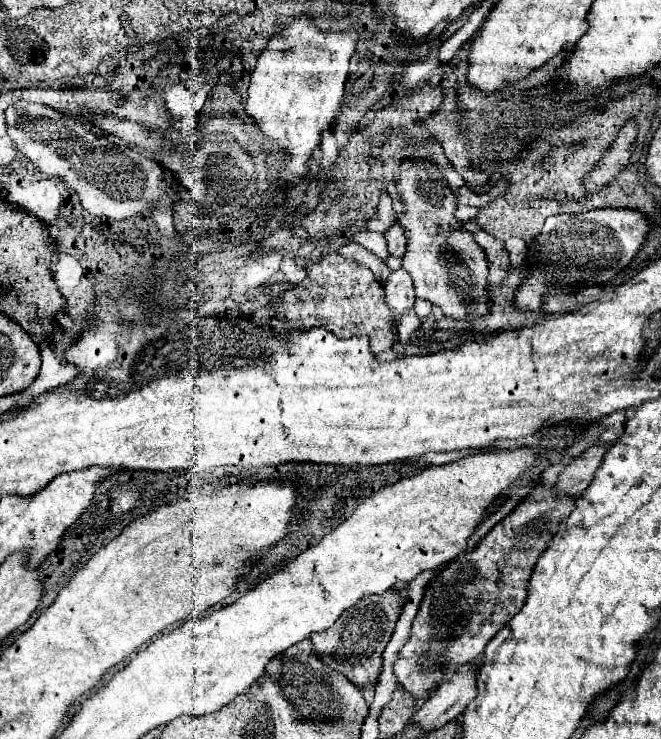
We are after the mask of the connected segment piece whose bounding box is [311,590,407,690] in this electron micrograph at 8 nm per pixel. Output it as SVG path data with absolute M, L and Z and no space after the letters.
M391 590L381 598L369 598L367 604L361 602L355 608L343 612L343 616L339 616L339 620L329 630L311 634L311 642L319 660L329 668L341 672L361 690L365 690L367 686L375 686L383 664L383 650L395 632L395 624L403 612L405 602L407 600L399 594L399 590Z

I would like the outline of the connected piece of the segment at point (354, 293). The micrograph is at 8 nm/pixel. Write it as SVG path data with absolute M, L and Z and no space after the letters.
M331 252L319 262L311 264L311 268L307 268L307 276L295 288L281 294L283 308L289 314L283 318L271 318L269 328L273 332L279 332L279 336L283 336L285 330L307 332L315 326L323 326L339 338L367 334L369 346L373 346L373 350L389 350L393 344L391 312L387 310L383 296L383 286L375 280L369 268L359 266L353 260L345 260L337 252Z

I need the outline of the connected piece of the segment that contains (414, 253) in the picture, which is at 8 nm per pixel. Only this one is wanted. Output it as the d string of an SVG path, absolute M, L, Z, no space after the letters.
M411 160L409 168L401 172L397 184L397 200L403 204L403 212L397 222L407 238L407 250L403 254L403 268L411 274L417 298L433 302L443 310L443 316L453 320L479 320L491 316L491 300L487 292L489 264L483 248L473 240L473 234L463 228L463 222L455 218L457 198L441 174L441 168L429 160Z

